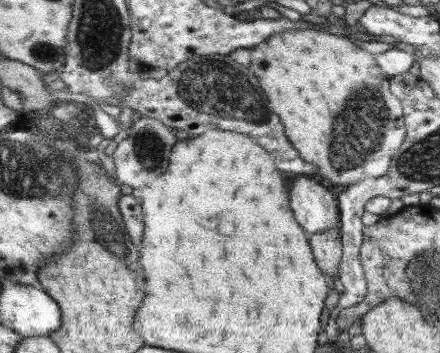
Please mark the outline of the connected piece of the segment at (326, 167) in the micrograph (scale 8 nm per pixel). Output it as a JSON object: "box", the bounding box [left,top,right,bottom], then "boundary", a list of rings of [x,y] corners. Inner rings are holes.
{"box":[248,29,404,190],"boundary":[[[288,29],[250,48],[248,67],[264,90],[272,112],[280,118],[288,142],[315,166],[315,173],[327,185],[338,190],[389,174],[394,153],[404,144],[404,124],[400,104],[388,92],[388,76],[376,66],[372,54],[354,46],[346,36],[332,36],[331,30]]]}

